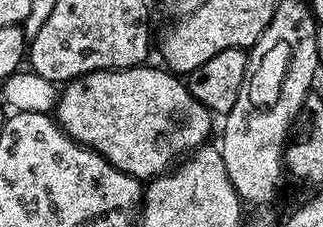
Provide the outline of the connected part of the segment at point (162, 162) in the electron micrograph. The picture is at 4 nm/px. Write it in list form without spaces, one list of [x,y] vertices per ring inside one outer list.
[[[149,65],[132,66],[129,70],[96,70],[83,78],[74,78],[64,83],[62,90],[65,91],[55,111],[57,125],[80,146],[87,146],[96,154],[101,154],[111,165],[119,168],[119,172],[127,172],[132,178],[142,180],[152,180],[166,173],[175,160],[188,155],[198,146],[206,145],[215,121],[210,110],[191,96],[188,85],[178,75]]]

